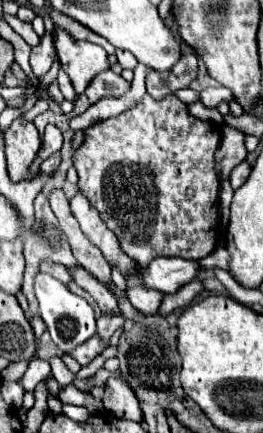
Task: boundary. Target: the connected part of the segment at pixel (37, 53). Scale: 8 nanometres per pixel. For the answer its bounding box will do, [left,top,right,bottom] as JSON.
[29,18,53,78]

